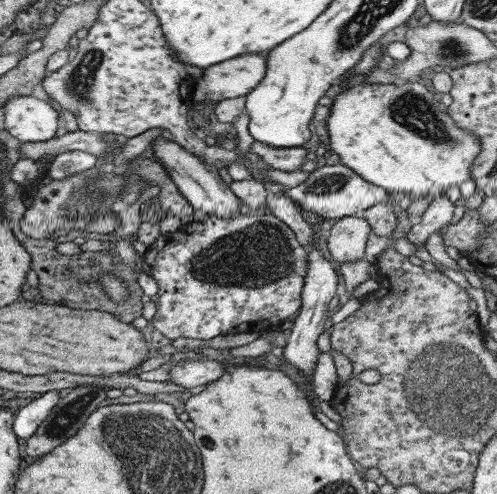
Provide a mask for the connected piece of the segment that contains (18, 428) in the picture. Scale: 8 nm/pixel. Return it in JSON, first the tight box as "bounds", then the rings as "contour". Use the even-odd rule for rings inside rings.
{"bounds":[12,390,64,440],"contour":[[[50,390],[42,393],[38,398],[26,405],[14,407],[12,430],[17,439],[26,440],[33,435],[39,423],[48,415],[55,406],[58,398],[64,391]]]}

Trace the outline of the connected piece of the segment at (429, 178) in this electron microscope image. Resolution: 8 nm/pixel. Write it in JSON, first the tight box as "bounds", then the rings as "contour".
{"bounds":[325,79,479,200],"contour":[[[418,79],[407,80],[400,83],[389,83],[389,84],[361,84],[351,86],[345,89],[341,94],[337,94],[333,100],[333,104],[330,106],[330,111],[325,122],[325,126],[328,134],[328,143],[331,152],[337,154],[340,158],[340,163],[347,168],[353,170],[357,176],[361,176],[363,180],[373,184],[373,186],[379,186],[383,188],[385,192],[389,192],[391,195],[399,192],[405,194],[405,196],[411,197],[411,199],[417,198],[429,198],[429,200],[435,200],[439,196],[445,195],[445,190],[449,186],[457,186],[465,180],[471,178],[469,168],[471,168],[471,162],[475,160],[475,156],[479,154],[479,137],[475,133],[467,129],[461,129],[455,125],[455,121],[447,115],[447,111],[439,100],[439,96],[436,96],[434,92],[427,90],[423,82]]]}

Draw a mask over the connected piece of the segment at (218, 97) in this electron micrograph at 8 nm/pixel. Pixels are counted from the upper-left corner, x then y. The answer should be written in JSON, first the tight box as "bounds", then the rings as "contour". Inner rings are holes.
{"bounds":[190,54,265,106],"contour":[[[241,54],[235,58],[229,58],[223,62],[208,66],[202,69],[201,76],[195,79],[196,82],[191,86],[190,96],[192,103],[203,106],[218,104],[221,100],[245,96],[265,75],[265,54]]]}

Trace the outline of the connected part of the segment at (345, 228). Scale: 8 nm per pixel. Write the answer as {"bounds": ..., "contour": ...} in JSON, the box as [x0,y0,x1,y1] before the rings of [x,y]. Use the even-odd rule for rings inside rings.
{"bounds":[327,215,371,262],"contour":[[[359,215],[336,219],[327,236],[327,248],[335,262],[355,262],[363,258],[371,227]]]}

